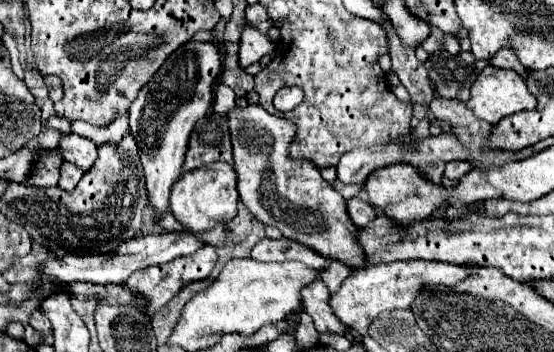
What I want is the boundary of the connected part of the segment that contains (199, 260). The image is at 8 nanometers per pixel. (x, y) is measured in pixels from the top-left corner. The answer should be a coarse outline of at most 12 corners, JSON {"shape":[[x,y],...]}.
{"shape":[[216,248],[136,270],[128,290],[148,298],[152,318],[176,292],[210,276]]}

